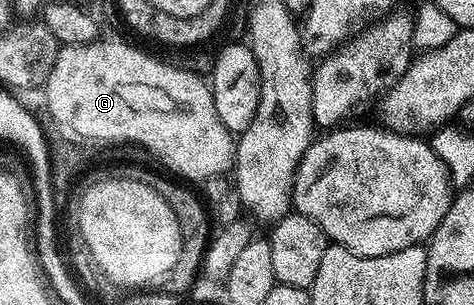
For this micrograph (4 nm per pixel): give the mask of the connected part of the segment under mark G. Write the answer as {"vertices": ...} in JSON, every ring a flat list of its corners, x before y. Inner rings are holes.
{"vertices":[[99,40,97,42,89,42,83,46,77,44,63,45,52,74,45,84,44,94,46,94,45,109,51,110,62,122,71,123,74,133,79,139,89,140,94,144,98,144,98,142,135,142,136,145,143,146,148,153,155,154,167,166,165,169,179,179,190,180,186,178,199,178,199,180,205,180,214,175,225,175,233,167,236,138,228,128,224,128,224,124,220,124,220,120,216,116,214,93,210,91,209,81,203,75,201,78,200,75,193,74,190,70,181,70,178,66,169,66,168,63,161,62,160,59,153,58,152,55,145,54,144,51,137,50,136,47,129,46,126,42,105,42,105,40]]}

